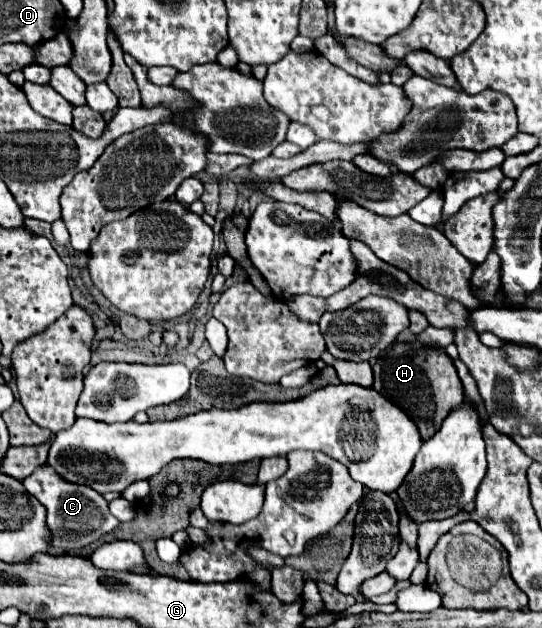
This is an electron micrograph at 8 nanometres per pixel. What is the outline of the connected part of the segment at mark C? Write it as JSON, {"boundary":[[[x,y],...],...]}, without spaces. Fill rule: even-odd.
{"boundary":[[[49,465],[37,467],[37,471],[33,475],[23,479],[23,485],[25,485],[27,493],[37,497],[37,501],[47,509],[45,523],[47,523],[51,537],[53,537],[51,547],[57,551],[69,553],[69,551],[77,551],[81,547],[87,547],[89,543],[101,539],[103,535],[115,531],[121,525],[121,521],[109,513],[107,501],[103,499],[101,493],[93,491],[91,487],[75,485],[75,483],[65,481],[63,477],[57,477],[55,469]]]}

